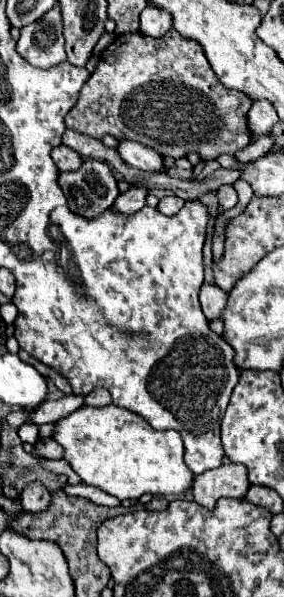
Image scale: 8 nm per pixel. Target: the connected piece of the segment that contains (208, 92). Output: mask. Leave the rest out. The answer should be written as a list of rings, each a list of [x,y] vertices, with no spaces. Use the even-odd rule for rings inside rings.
[[[171,29],[167,35],[153,39],[143,33],[125,33],[103,51],[99,57],[95,73],[85,81],[79,91],[75,107],[65,115],[67,127],[75,131],[85,131],[95,139],[103,135],[113,135],[119,139],[135,139],[153,147],[163,157],[183,157],[189,151],[199,151],[205,161],[217,159],[217,155],[229,153],[235,155],[237,149],[243,149],[251,143],[251,129],[247,125],[247,113],[251,109],[251,99],[243,91],[233,91],[223,87],[211,69],[203,47],[195,39],[183,37],[179,31]]]

